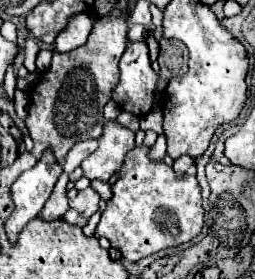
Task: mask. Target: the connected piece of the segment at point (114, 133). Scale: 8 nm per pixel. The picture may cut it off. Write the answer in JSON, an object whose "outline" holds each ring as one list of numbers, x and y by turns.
{"outline":[[108,120,104,124,100,144,84,162,84,176,90,180,108,180,124,164,126,154,134,148,134,132,118,124,118,120]]}

